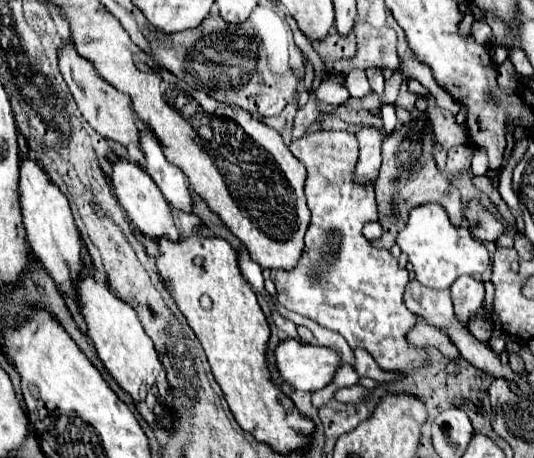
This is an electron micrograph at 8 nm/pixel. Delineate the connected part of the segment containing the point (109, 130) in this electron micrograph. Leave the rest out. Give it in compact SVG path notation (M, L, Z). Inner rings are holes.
M67 43L59 49L59 69L75 97L81 115L99 135L103 135L105 139L113 139L123 147L129 147L131 143L139 145L139 117L133 111L129 95L117 91L115 87L109 87L109 83L105 83L105 79L97 75L93 63L87 63L87 59L81 59L81 55L77 55L73 43Z

